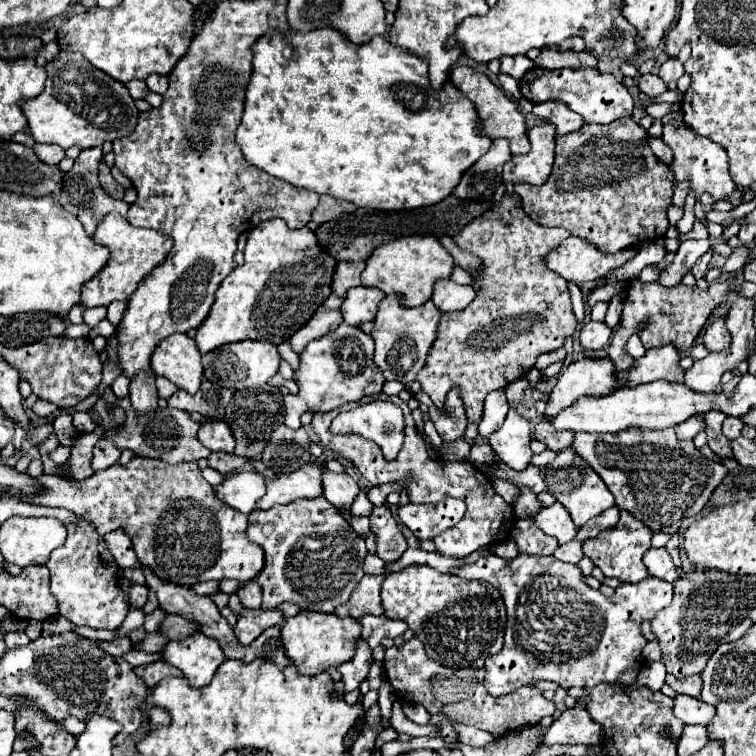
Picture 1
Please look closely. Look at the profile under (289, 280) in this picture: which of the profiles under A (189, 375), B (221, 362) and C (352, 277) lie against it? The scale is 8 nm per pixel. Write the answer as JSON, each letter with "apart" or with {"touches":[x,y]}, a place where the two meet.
{"A":{"touches":[196,346]},"B":{"touches":[241,340]},"C":{"touches":[332,277]}}

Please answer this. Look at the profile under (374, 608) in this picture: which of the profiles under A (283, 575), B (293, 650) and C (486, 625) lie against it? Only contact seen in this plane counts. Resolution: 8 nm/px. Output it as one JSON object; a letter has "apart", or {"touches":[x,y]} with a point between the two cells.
{"A":{"touches":[350,595]},"B":{"touches":[345,616]},"C":{"touches":[380,594]}}

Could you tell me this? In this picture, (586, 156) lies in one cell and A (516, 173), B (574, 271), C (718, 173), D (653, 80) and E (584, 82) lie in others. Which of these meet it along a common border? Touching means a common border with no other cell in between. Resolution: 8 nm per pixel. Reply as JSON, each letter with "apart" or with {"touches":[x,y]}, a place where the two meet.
{"A":{"touches":[550,171]},"B":{"touches":[599,248]},"C":{"touches":[672,172]},"D":"apart","E":{"touches":[607,123]}}

